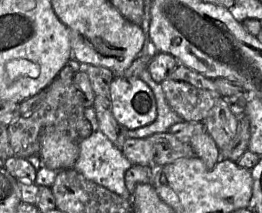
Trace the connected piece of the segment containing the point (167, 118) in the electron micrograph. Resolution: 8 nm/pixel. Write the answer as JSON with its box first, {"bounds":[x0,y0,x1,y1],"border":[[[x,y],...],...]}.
{"bounds":[127,68,182,139],"border":[[[144,68],[140,72],[139,78],[148,84],[155,95],[157,117],[152,123],[146,126],[134,130],[128,130],[127,136],[129,138],[145,139],[157,133],[167,133],[172,125],[182,122],[182,119],[170,108],[160,83],[152,79],[147,68]]]}

